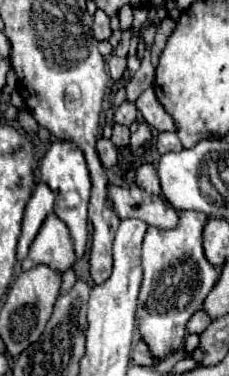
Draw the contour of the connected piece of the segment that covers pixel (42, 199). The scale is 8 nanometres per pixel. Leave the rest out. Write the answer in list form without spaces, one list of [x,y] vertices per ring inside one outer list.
[[[39,180],[31,192],[31,198],[29,198],[29,202],[25,206],[25,214],[23,214],[21,238],[17,244],[19,262],[25,258],[25,252],[29,250],[33,236],[37,234],[37,228],[41,228],[41,220],[45,220],[45,216],[49,216],[49,212],[53,212],[53,202],[55,202],[53,190],[45,182]]]

